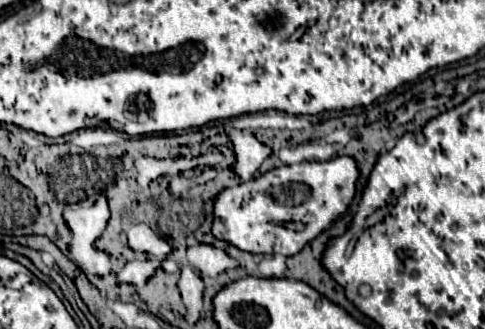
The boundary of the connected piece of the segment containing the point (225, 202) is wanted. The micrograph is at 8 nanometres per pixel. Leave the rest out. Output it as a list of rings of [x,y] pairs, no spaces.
[[[337,156],[327,162],[301,162],[293,166],[279,166],[265,172],[259,178],[243,182],[239,186],[225,188],[217,194],[213,204],[213,236],[225,240],[239,250],[253,252],[253,254],[283,254],[291,256],[297,254],[311,238],[327,230],[331,222],[345,214],[347,204],[355,196],[355,182],[359,178],[357,162],[349,156]]]

